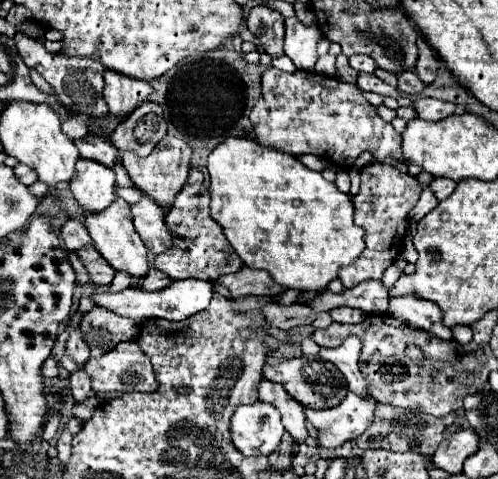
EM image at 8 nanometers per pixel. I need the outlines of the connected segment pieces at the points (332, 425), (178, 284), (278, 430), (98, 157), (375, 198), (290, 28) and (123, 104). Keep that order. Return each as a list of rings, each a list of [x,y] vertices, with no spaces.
[[[348,393],[348,397],[338,407],[322,411],[306,407],[304,413],[308,423],[318,429],[318,447],[336,449],[366,431],[374,419],[374,407],[374,399],[362,399],[354,393]]]
[[[182,279],[182,281],[174,281],[168,289],[162,291],[138,291],[138,289],[124,289],[120,293],[98,293],[96,295],[96,305],[106,307],[122,317],[130,317],[134,321],[144,321],[150,317],[158,317],[158,319],[168,319],[168,321],[184,321],[186,317],[192,317],[194,313],[200,313],[202,309],[208,307],[212,299],[212,285],[208,281],[198,281],[198,279]]]
[[[256,401],[252,405],[240,405],[234,411],[234,417],[230,419],[232,443],[246,457],[248,455],[270,455],[278,447],[278,443],[282,439],[282,433],[284,433],[284,425],[280,421],[280,413],[270,403]]]
[[[84,137],[84,139],[78,139],[74,141],[74,145],[78,147],[80,155],[84,159],[90,159],[90,161],[98,161],[106,167],[114,167],[114,161],[120,161],[120,153],[114,145],[110,145],[110,141],[106,139],[100,139],[100,137]]]
[[[370,163],[360,171],[360,179],[362,179],[360,193],[358,197],[352,199],[352,203],[354,203],[354,221],[366,231],[364,233],[366,249],[354,263],[340,269],[338,277],[346,289],[352,289],[362,281],[382,279],[384,271],[394,263],[394,259],[400,253],[408,227],[408,213],[416,205],[422,191],[416,177],[406,175],[400,169],[384,163]]]
[[[296,17],[286,19],[286,39],[284,39],[284,53],[292,59],[296,69],[314,71],[314,63],[318,59],[316,45],[322,33],[318,27],[306,27]]]
[[[104,69],[104,83],[104,99],[112,115],[132,113],[152,89],[148,81],[134,81],[132,77],[122,77],[122,73],[110,73],[110,69]]]

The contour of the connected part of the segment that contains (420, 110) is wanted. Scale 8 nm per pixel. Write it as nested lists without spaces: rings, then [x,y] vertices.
[[[418,97],[414,101],[414,109],[420,119],[440,121],[440,119],[446,119],[448,115],[452,115],[456,111],[456,105],[446,103],[446,101],[438,101],[438,99],[430,99],[430,97]]]

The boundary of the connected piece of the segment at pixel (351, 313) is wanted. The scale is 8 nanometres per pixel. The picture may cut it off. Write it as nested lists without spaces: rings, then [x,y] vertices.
[[[338,307],[330,311],[330,317],[334,323],[358,323],[364,319],[364,313],[360,309],[350,309],[350,307]]]

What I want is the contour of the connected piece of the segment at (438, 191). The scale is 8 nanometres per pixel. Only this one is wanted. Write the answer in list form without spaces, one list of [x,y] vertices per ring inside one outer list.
[[[436,177],[436,179],[430,183],[430,189],[432,189],[434,195],[442,201],[442,199],[446,199],[446,197],[456,189],[456,183],[450,181],[448,177]]]

